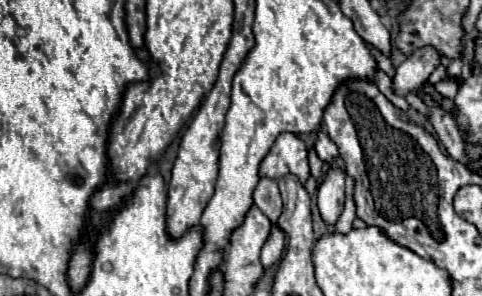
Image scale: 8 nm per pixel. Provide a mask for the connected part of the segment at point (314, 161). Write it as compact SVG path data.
M310 148L310 152L308 152L308 160L310 160L310 170L312 170L312 176L316 178L316 182L320 184L322 182L322 160L316 156L316 152L314 152L314 148Z

